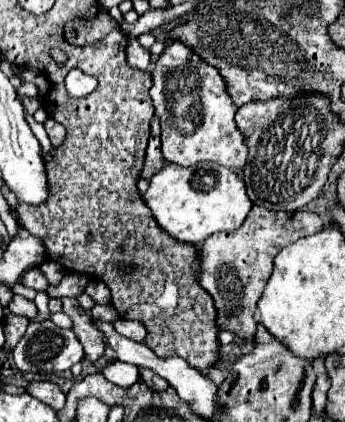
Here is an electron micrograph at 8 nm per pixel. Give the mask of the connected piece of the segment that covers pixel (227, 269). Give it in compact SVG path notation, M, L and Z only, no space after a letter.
M253 205L249 217L243 221L239 229L211 235L199 247L201 271L197 275L197 283L213 297L217 309L217 327L221 331L235 333L243 341L253 341L257 331L255 305L271 275L271 265L275 255L283 247L295 243L297 239L319 233L323 227L325 227L323 219L309 211L277 213Z

